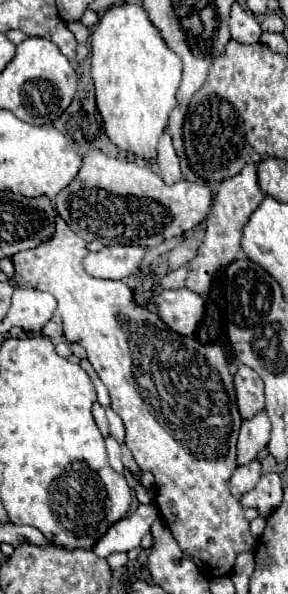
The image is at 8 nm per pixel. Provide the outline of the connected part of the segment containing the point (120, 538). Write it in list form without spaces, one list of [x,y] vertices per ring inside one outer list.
[[[138,505],[130,517],[116,521],[92,547],[98,557],[108,557],[116,551],[130,551],[140,545],[140,539],[148,533],[158,511],[152,505]]]

